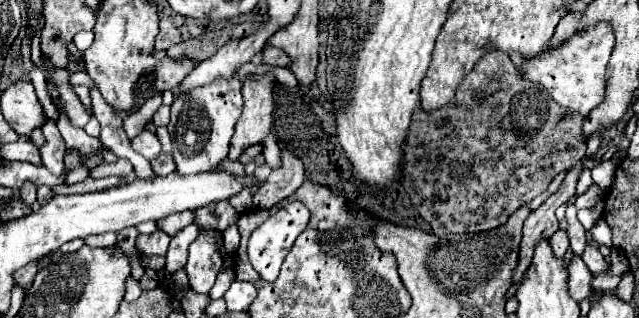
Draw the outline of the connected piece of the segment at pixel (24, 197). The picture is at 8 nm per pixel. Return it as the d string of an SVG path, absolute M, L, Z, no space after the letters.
M25 182L21 188L19 188L19 198L21 198L21 202L25 204L25 206L33 206L33 202L37 200L37 196L35 196L35 192L37 192L37 186L33 184L33 182Z

